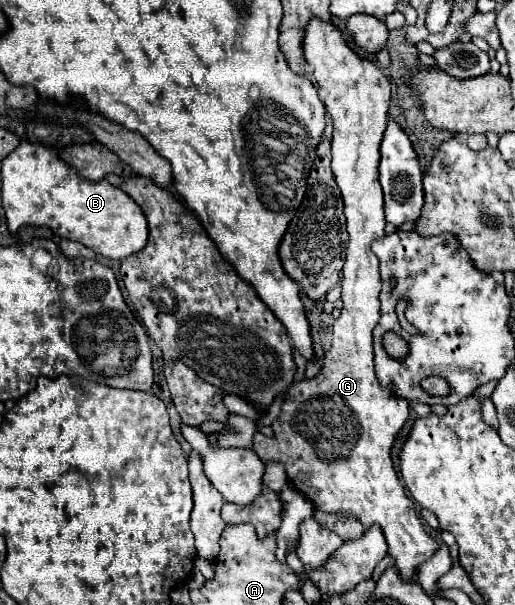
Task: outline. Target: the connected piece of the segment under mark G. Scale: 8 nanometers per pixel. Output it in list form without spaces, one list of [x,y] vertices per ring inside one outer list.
[[[313,17],[303,27],[303,57],[313,71],[313,81],[319,87],[321,99],[331,113],[333,119],[333,161],[331,169],[335,175],[335,183],[343,197],[343,209],[347,219],[349,243],[347,255],[343,265],[343,279],[341,279],[341,301],[343,309],[339,319],[333,325],[333,343],[331,349],[325,353],[323,369],[313,379],[301,379],[289,387],[283,397],[281,413],[277,423],[271,423],[273,437],[255,435],[253,451],[259,455],[263,463],[279,461],[285,465],[287,477],[291,485],[303,493],[309,501],[313,501],[315,509],[323,513],[351,513],[355,515],[365,529],[373,523],[381,525],[389,555],[395,559],[395,567],[401,571],[401,577],[407,581],[417,579],[415,569],[423,561],[427,561],[435,551],[437,543],[425,533],[417,513],[413,499],[407,497],[391,459],[391,447],[395,435],[401,431],[409,417],[409,403],[395,393],[385,393],[383,385],[373,371],[373,329],[379,323],[379,293],[381,293],[381,279],[379,279],[379,261],[371,251],[373,239],[381,239],[385,235],[385,211],[383,211],[383,191],[379,185],[379,145],[383,139],[383,131],[387,127],[387,109],[389,109],[389,95],[391,85],[389,79],[381,73],[381,69],[371,63],[369,59],[359,57],[345,41],[341,31],[331,21],[319,21]]]

